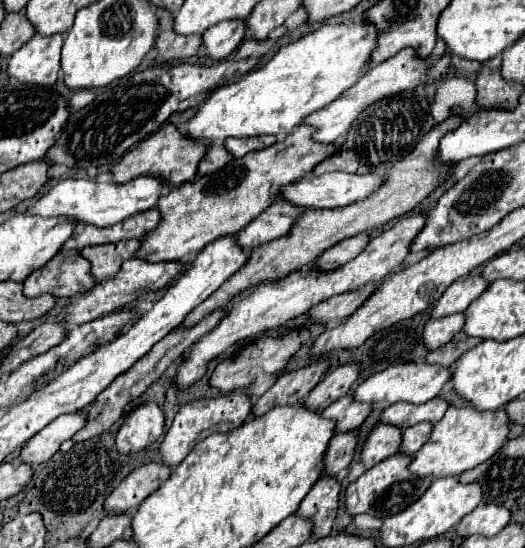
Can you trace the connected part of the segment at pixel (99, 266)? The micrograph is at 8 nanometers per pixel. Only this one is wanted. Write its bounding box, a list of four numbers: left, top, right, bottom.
[80,240,140,282]

